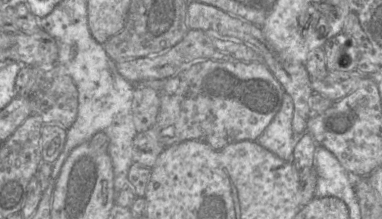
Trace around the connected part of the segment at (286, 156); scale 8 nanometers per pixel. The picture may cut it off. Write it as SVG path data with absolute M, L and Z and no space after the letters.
M284 93L279 111L256 140L261 147L285 161L291 161L296 143L296 135L292 129L293 112L293 100Z

